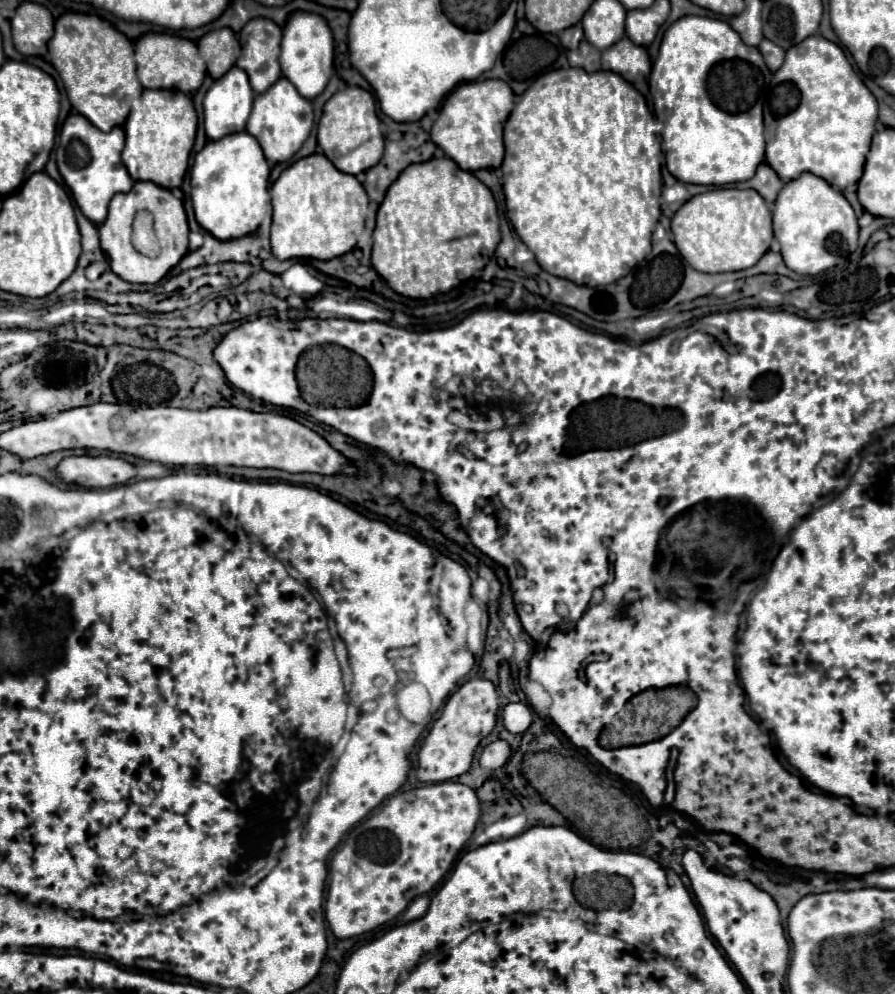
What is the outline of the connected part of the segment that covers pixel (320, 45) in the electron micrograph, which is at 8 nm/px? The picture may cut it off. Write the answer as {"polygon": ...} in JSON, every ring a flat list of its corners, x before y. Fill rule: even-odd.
{"polygon":[[293,12,283,28,279,64,283,76,289,82,295,82,295,88,299,94,303,94,303,98,313,100,317,94,321,94,333,72,333,34,327,20,315,12]]}

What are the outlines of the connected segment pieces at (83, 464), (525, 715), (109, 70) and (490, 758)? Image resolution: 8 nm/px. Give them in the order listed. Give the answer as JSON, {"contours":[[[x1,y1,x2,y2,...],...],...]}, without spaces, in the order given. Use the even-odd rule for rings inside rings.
{"contours":[[[107,454,71,456,65,458,55,470,63,482,85,488,109,488,125,484,137,474,137,468,131,462]],[[519,702,519,704,507,704,503,708,503,724,509,732,515,734,523,734,529,730,531,726,531,710,527,704]],[[67,12,55,22,55,34,44,56,59,72,75,112,91,120,99,130,123,126,127,114,143,92,135,74,133,41,121,34,111,22,95,14]],[[497,740,483,748,479,764,485,770,497,770,497,768,503,768,509,758,511,758,511,746,505,740]]]}

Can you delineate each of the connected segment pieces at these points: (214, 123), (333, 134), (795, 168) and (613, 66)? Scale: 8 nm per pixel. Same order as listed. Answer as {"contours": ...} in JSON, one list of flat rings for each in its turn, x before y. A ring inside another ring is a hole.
{"contours":[[[233,66,227,74,217,78,213,82,213,86,207,90,205,100,203,100,207,138,215,140,215,138,223,138,223,134,233,134,233,132,245,130,247,118,251,114,253,98,255,98,255,92,251,90,251,84,249,84,249,78,247,78,245,70,239,70,237,66]],[[347,86,345,90,333,94,323,108,323,116,317,126,317,142,325,156,341,172,357,176,359,172,375,166,375,162,379,162,383,156,383,134,377,118,375,98,359,86]],[[813,34,811,38,799,42,799,46,791,46,791,50,787,50,783,66,773,76,771,98,763,113,765,142,767,142,765,162,779,174,783,182,795,180,801,172,811,172,827,180,833,188,843,190,851,184,857,184,857,180,863,174,865,156,869,152,871,136,875,132,875,120,877,120,875,96,855,74,843,50,835,42,829,42,823,36]],[[625,36,617,44,603,50,601,66,603,66,603,70,617,72,619,76,627,78,627,82,635,84,649,76,651,58,649,58,645,47,637,46,635,42,631,42]]]}

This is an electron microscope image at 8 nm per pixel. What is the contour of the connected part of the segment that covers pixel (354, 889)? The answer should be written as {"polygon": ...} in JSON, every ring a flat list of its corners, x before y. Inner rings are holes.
{"polygon":[[447,780,445,782,424,784,419,788,412,789,411,792,399,792,395,796,391,796,377,812,373,812,369,818,365,818,363,822,359,822,345,838,345,842,337,848,337,852,333,854,331,858,331,884,329,884,329,892,327,892,327,902,325,902,325,918,333,930,333,934,337,938,355,938,359,934,365,934,365,932,371,932,375,930,377,926,383,926,387,922,391,922,393,918,397,918,405,908,407,904,419,896,419,894,425,894,425,892,431,892,443,878,445,874,451,870,451,864,455,862,459,850,463,848,463,844,471,838,477,822,479,822,479,816,481,816,481,806,479,806,479,798,475,794,473,788,465,786,465,784,459,784,454,780]]}

